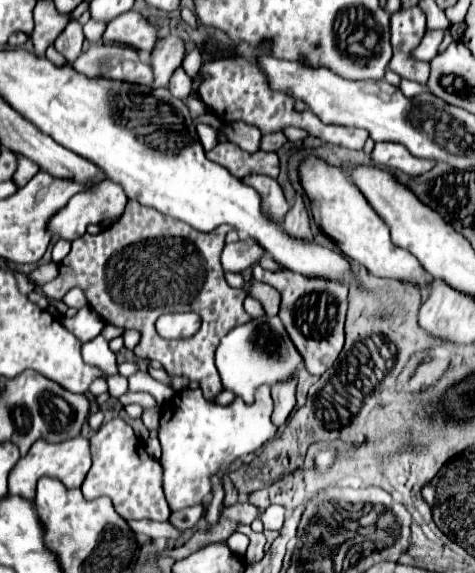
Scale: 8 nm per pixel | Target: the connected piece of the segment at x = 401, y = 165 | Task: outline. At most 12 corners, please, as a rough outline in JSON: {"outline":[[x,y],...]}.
{"outline":[[377,142],[371,160],[381,168],[419,176],[435,166],[393,142]]}

